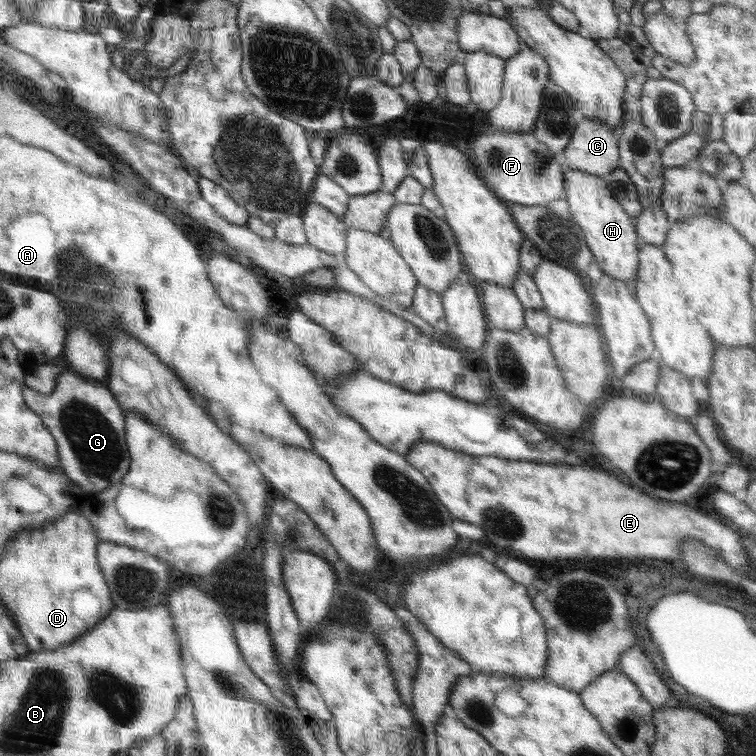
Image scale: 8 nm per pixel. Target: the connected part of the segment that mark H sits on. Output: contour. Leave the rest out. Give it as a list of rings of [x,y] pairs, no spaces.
[[[578,170],[563,171],[566,201],[572,218],[583,232],[594,261],[606,276],[612,276],[614,280],[622,280],[626,285],[632,286],[634,284],[632,280],[636,278],[638,272],[638,250],[642,244],[633,224],[634,220],[618,204],[610,186],[602,180],[602,177]]]

